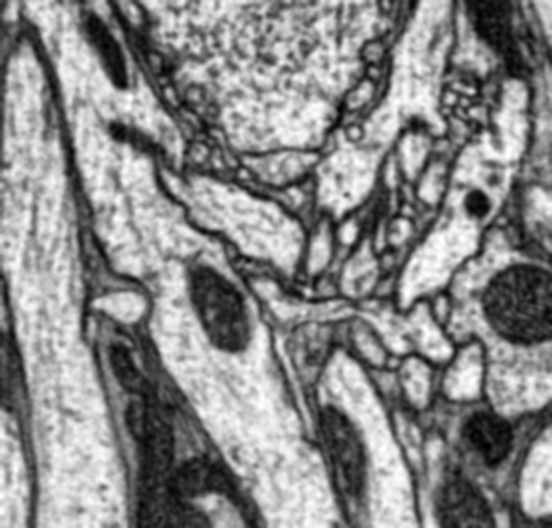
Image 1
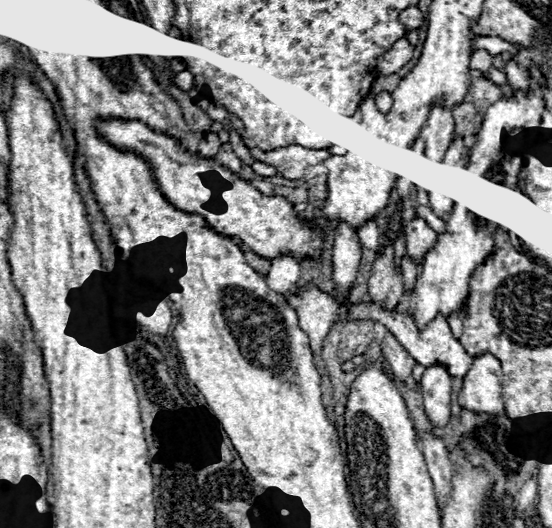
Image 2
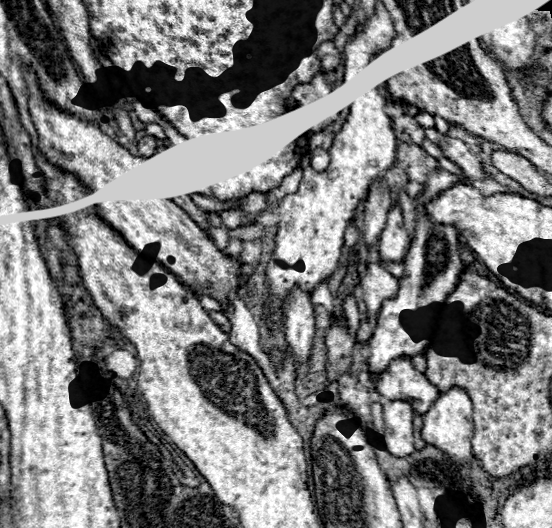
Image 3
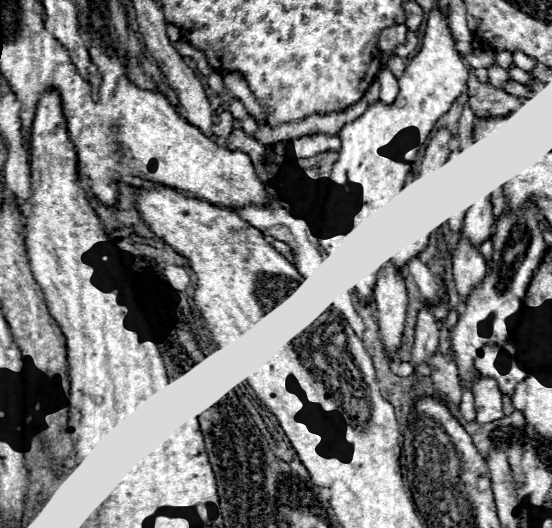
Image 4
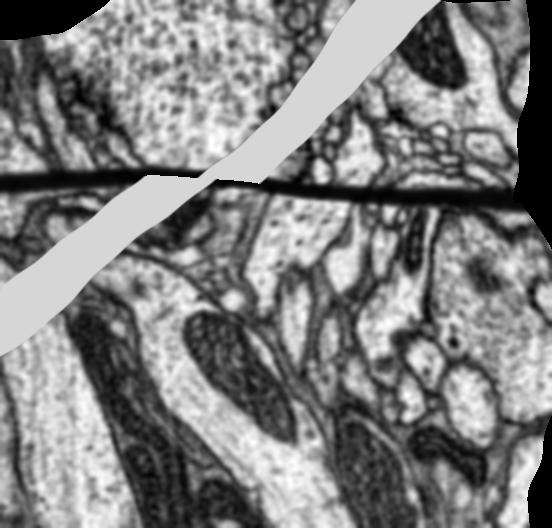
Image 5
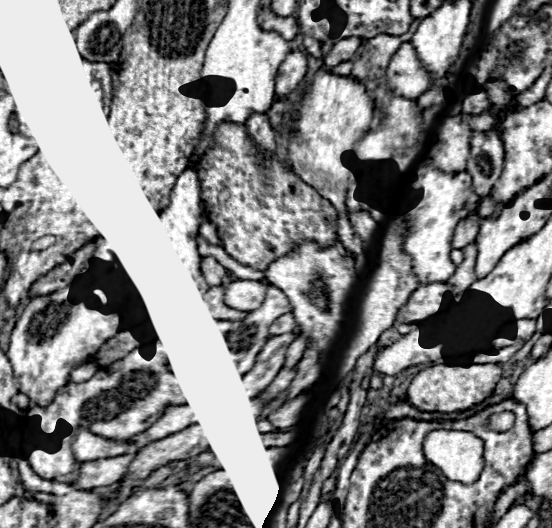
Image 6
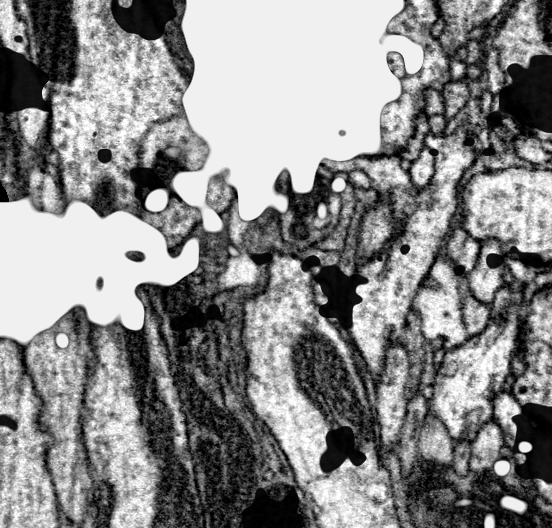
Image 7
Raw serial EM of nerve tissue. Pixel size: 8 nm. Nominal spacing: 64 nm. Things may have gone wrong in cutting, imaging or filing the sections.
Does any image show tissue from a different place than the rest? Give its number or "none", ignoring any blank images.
6

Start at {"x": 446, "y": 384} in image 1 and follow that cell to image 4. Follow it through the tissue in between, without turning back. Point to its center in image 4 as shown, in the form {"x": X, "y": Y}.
{"x": 541, "y": 397}

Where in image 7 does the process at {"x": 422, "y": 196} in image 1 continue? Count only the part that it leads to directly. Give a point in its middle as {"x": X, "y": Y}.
{"x": 485, "y": 281}

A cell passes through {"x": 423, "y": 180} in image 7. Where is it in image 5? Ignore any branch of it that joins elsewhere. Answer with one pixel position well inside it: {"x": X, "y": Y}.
{"x": 321, "y": 170}

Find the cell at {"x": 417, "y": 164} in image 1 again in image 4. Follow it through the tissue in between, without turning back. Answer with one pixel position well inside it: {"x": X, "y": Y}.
{"x": 437, "y": 154}

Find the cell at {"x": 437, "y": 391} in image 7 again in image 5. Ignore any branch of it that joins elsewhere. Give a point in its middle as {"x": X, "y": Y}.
{"x": 395, "y": 309}

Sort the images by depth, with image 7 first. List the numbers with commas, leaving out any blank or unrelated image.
7, 5, 4, 3, 2, 1

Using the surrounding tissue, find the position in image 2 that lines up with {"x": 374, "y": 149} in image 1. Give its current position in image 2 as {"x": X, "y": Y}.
{"x": 399, "y": 120}

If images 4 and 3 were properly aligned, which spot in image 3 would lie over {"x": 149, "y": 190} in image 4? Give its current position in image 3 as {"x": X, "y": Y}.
{"x": 99, "y": 242}

